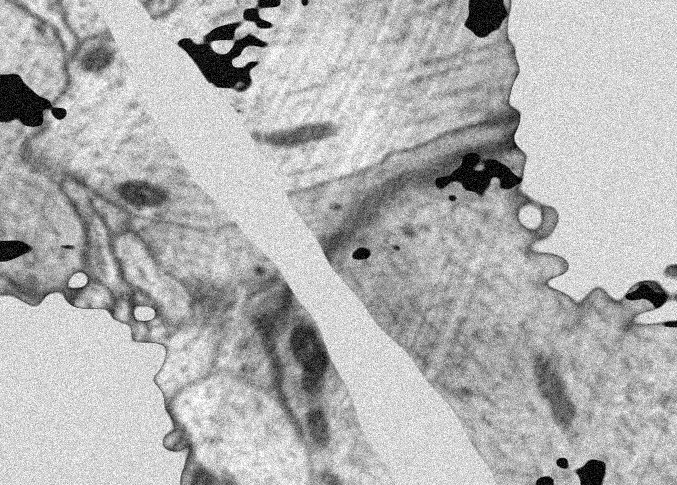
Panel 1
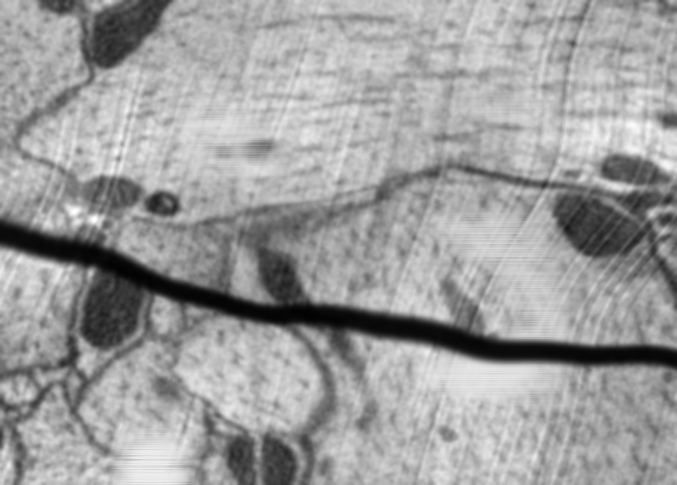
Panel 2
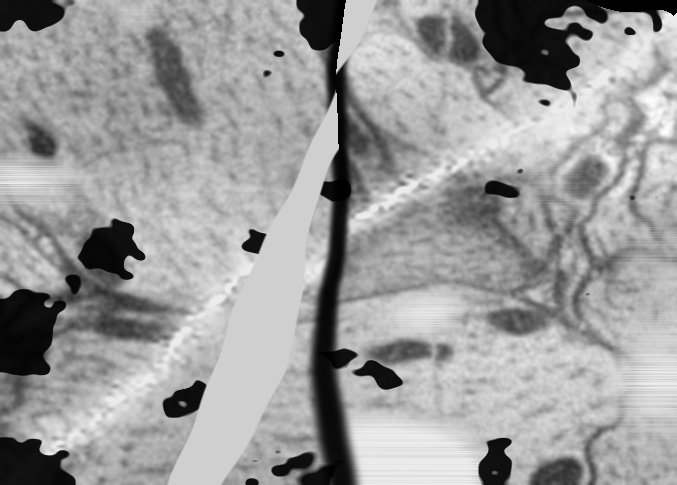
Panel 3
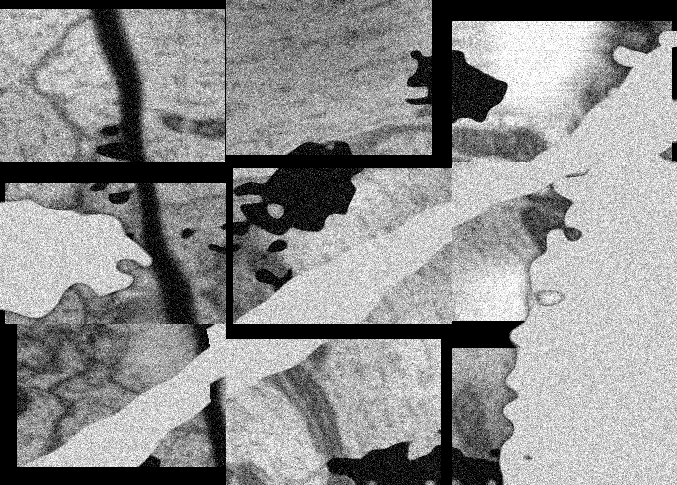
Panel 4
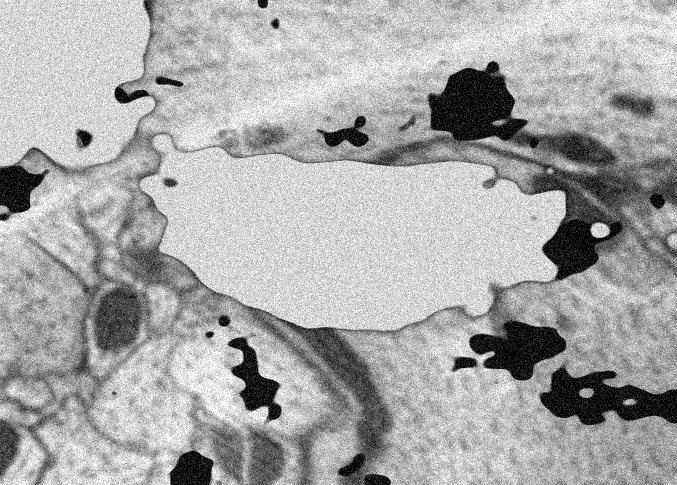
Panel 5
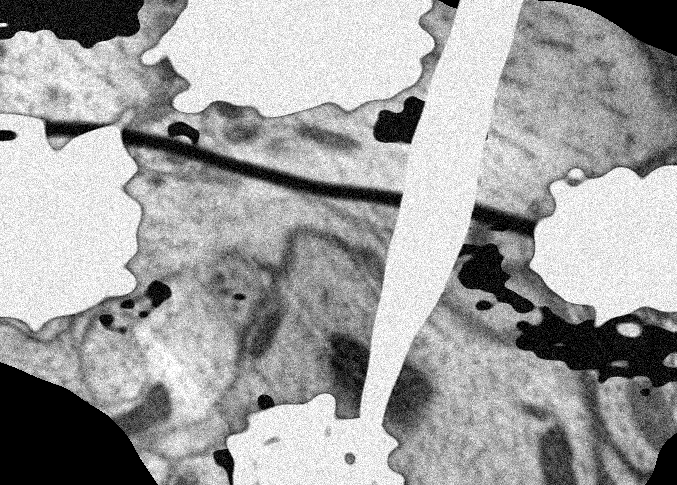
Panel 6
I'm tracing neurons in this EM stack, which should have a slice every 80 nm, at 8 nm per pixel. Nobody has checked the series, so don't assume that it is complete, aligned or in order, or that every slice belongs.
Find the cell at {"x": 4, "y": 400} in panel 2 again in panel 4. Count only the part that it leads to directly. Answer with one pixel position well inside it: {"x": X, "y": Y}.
{"x": 34, "y": 354}

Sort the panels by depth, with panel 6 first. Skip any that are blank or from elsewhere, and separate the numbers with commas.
6, 1, 3, 4, 5, 2

